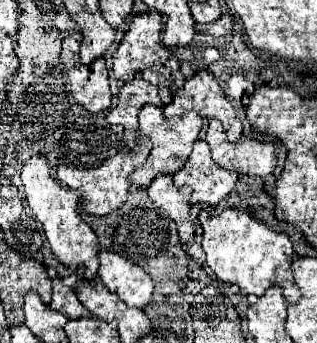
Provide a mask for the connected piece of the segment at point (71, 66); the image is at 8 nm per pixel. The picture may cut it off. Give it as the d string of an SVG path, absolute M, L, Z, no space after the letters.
M72 33L62 43L62 63L70 77L72 97L90 113L98 113L110 107L112 93L108 87L108 71L104 59L96 59L90 65L82 65L78 57L80 33Z

